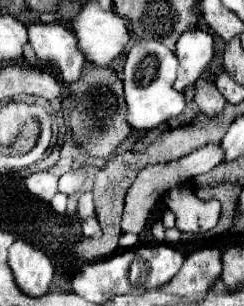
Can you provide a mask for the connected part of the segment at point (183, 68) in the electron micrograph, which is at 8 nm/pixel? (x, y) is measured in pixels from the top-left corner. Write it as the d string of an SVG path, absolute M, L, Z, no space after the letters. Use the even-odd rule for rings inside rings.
M187 30L177 40L175 56L179 60L179 76L173 84L175 90L183 92L185 86L195 84L213 58L213 36L203 30Z

